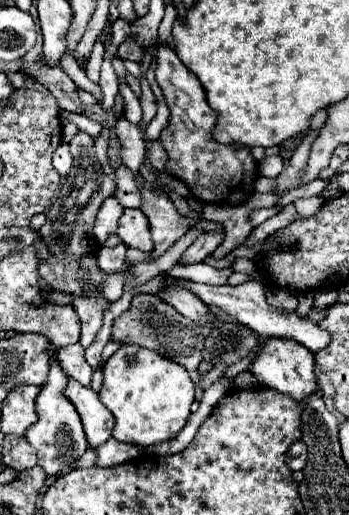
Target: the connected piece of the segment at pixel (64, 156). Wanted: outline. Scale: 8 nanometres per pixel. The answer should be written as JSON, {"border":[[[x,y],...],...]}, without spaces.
{"border":[[[61,144],[55,152],[53,152],[53,166],[55,170],[61,174],[61,178],[67,176],[69,168],[71,168],[71,154],[69,154],[69,146]]]}

